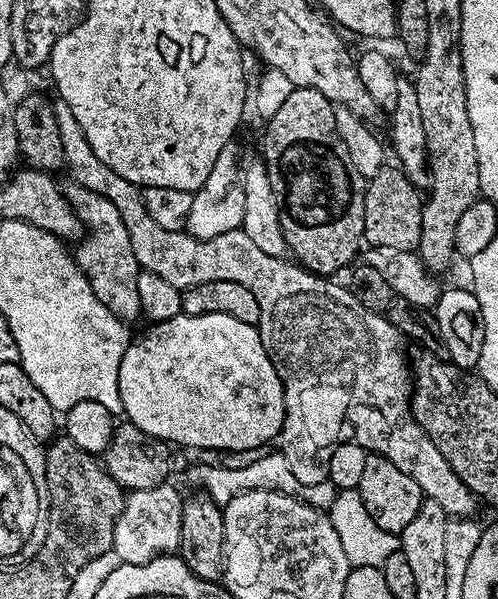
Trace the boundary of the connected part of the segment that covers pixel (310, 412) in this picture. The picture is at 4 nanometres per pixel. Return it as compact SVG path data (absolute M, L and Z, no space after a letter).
M56 100L55 118L57 119L57 127L61 131L61 147L65 147L65 166L66 172L71 172L70 180L74 184L85 187L89 191L93 191L97 195L101 195L105 199L109 199L109 203L113 203L113 207L117 207L117 211L121 211L121 219L125 223L125 231L129 231L129 243L133 243L133 255L137 255L137 263L140 270L152 273L153 275L161 275L161 279L173 283L173 287L179 290L185 290L194 285L201 283L209 283L217 279L229 279L233 283L241 283L241 287L249 287L249 291L253 291L253 295L257 299L257 307L261 307L261 315L259 316L258 330L261 335L261 343L265 347L265 351L269 355L269 359L273 363L273 367L277 371L277 375L283 384L283 398L285 399L285 415L283 416L283 426L277 438L278 452L283 453L285 463L288 464L289 471L293 471L293 475L307 485L316 485L322 481L328 480L327 468L329 467L329 459L333 455L333 451L341 443L346 441L356 441L361 448L373 453L380 453L385 459L389 459L389 463L393 463L393 467L401 467L401 471L405 471L405 475L409 475L409 479L413 479L413 483L417 483L417 487L421 487L424 498L433 503L441 503L441 507L447 512L448 518L451 519L471 519L476 516L475 505L477 506L477 498L474 493L469 491L469 487L465 487L465 483L461 483L461 479L457 475L457 471L453 471L453 467L449 467L449 463L439 448L433 443L431 436L425 432L415 421L415 416L411 414L411 391L413 388L413 377L409 372L409 365L403 362L403 345L405 346L405 338L402 333L397 331L397 327L393 327L388 323L386 316L381 313L374 313L365 307L361 307L361 303L351 293L350 288L346 284L338 285L335 279L328 279L326 276L318 273L311 273L308 269L300 267L298 264L290 263L288 260L273 255L265 255L265 251L260 251L253 243L253 239L249 239L249 235L243 233L242 228L229 231L225 235L217 235L208 241L198 241L196 237L192 237L186 231L165 231L165 227L161 227L153 219L153 215L149 215L149 211L143 202L143 194L140 186L129 183L125 179L121 179L121 175L117 175L117 171L113 171L105 163L101 163L101 159L97 159L97 155L93 151L93 147L89 147L89 139L85 139L85 131L81 131L81 123L77 123L77 119L73 119L73 111L69 111L69 107L64 101Z

